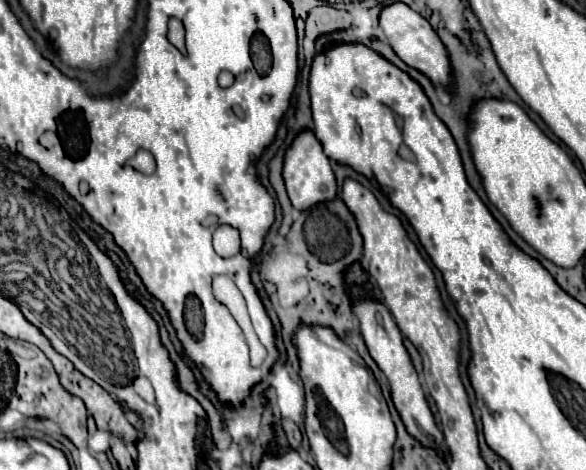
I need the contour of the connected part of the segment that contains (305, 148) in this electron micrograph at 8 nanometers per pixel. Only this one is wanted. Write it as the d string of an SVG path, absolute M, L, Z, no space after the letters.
M311 129L303 131L285 153L283 179L285 179L287 193L293 207L301 211L305 211L305 207L313 207L313 203L323 203L325 199L333 199L333 195L337 195L337 181L331 171L331 163Z

